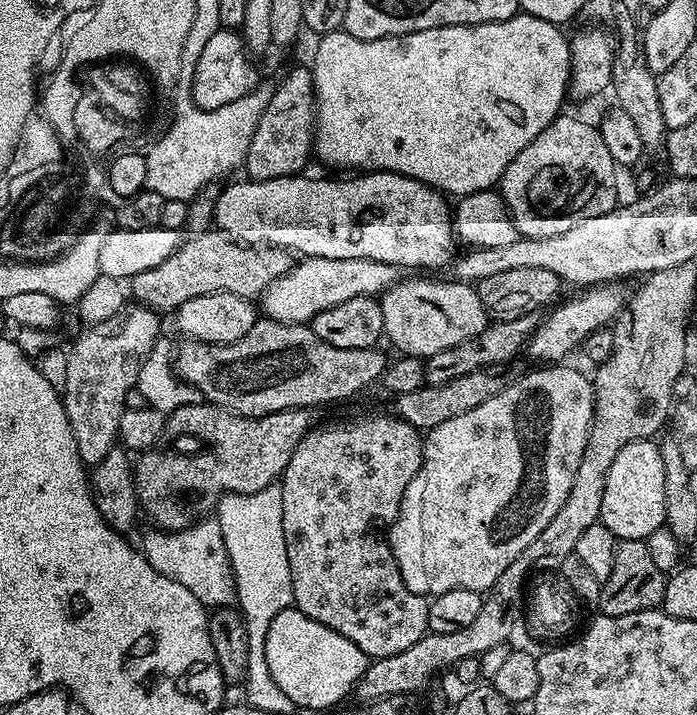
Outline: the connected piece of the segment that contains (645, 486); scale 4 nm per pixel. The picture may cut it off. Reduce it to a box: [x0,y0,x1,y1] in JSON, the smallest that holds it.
[599,439,666,541]

